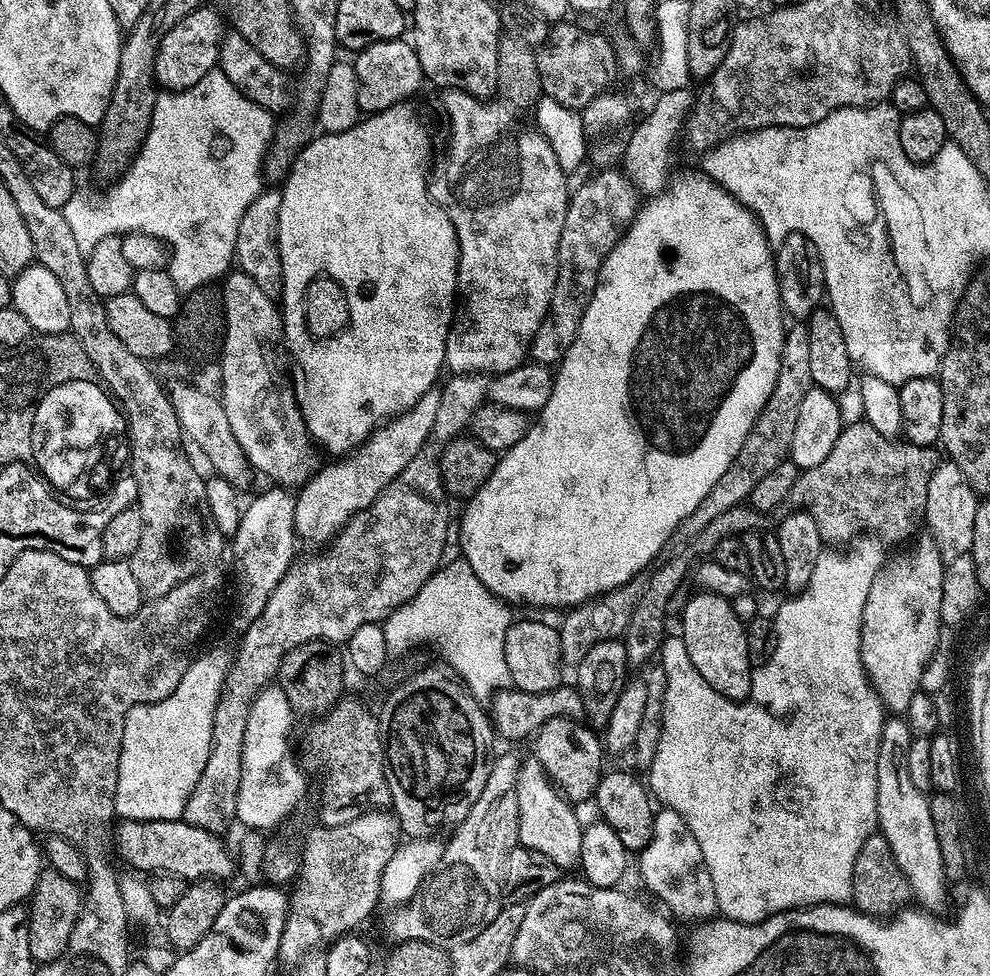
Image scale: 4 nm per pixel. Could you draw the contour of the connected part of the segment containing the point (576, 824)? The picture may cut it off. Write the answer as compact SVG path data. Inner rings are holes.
M528 758L521 763L516 789L520 844L530 850L538 850L538 854L546 854L546 858L550 858L550 862L554 862L554 866L561 870L575 869L580 862L584 828L572 809L575 807L560 795L560 789L548 777L542 762Z

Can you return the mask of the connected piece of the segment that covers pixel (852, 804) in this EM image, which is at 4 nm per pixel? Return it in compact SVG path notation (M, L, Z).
M864 538L868 540L860 540L853 548L848 548L845 552L829 552L824 550L820 553L817 564L814 566L814 572L810 575L809 584L805 586L801 592L789 595L784 605L777 612L774 612L774 623L776 625L776 649L770 658L770 662L766 662L766 666L761 668L752 668L752 690L751 695L743 702L728 700L722 694L714 691L707 684L705 678L698 674L698 670L690 662L690 655L686 652L686 646L683 645L683 638L680 634L669 635L660 647L658 653L658 662L666 670L666 694L664 695L664 713L662 714L662 738L658 738L658 754L654 754L654 762L646 770L647 787L650 789L651 795L665 808L672 808L681 815L686 822L686 826L690 828L691 834L698 840L701 847L702 858L705 860L706 869L710 874L710 879L714 882L714 891L717 895L717 906L719 915L725 920L733 920L739 924L757 924L766 918L770 918L779 912L791 912L793 908L811 908L813 904L843 904L847 905L852 898L852 879L854 878L854 858L858 854L858 850L862 850L862 842L866 842L868 836L873 835L877 831L878 821L876 819L876 803L878 802L878 742L882 734L882 726L886 719L886 709L880 702L880 695L872 688L872 683L868 680L868 675L864 669L862 662L862 654L860 653L860 639L862 638L862 622L863 607L866 606L867 594L870 591L870 584L874 581L875 572L880 568L886 559L886 548L881 541L875 538Z

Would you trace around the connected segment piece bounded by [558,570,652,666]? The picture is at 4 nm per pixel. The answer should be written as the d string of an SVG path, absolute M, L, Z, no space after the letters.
M645 570L630 578L630 582L624 588L610 590L607 595L599 596L594 600L577 603L576 607L567 613L564 621L559 621L560 629L560 658L565 665L575 666L590 654L593 646L598 642L621 639L627 632L627 624L630 622L634 608L646 594L646 588L650 583L651 571Z

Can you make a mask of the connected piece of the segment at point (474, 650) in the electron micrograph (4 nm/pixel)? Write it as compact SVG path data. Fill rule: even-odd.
M460 557L438 568L414 598L382 622L383 638L391 659L426 641L438 646L443 661L455 670L461 683L479 700L511 685L505 658L506 630L512 621L509 605L494 595Z

